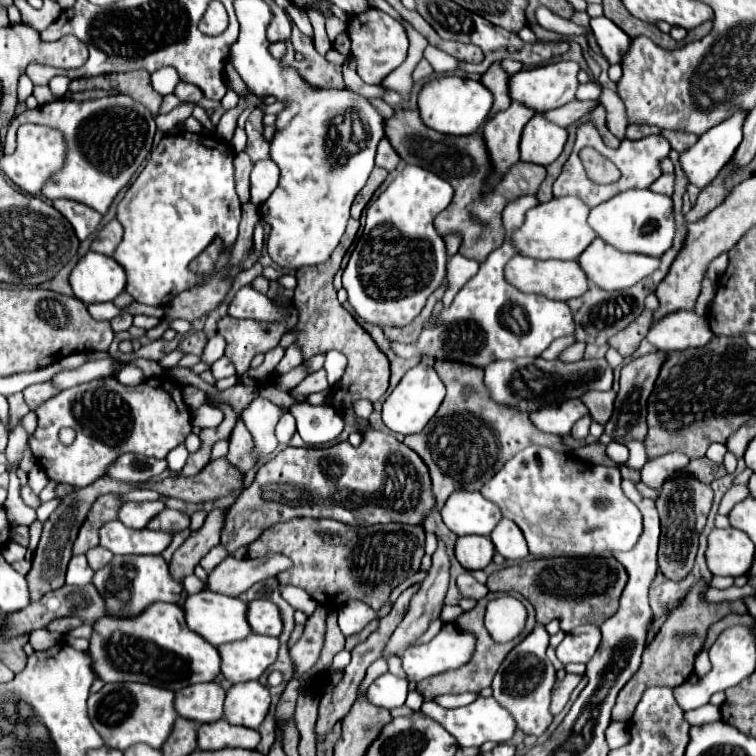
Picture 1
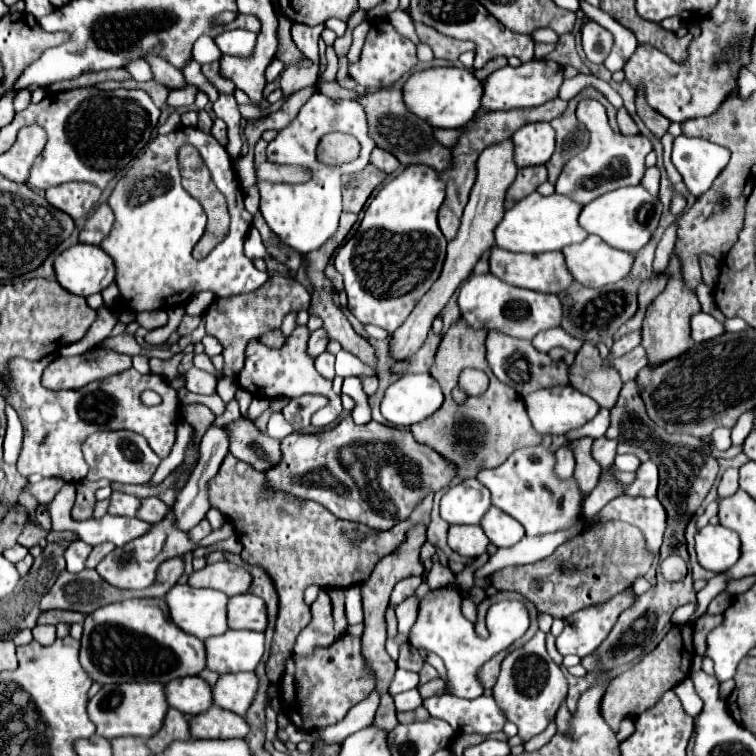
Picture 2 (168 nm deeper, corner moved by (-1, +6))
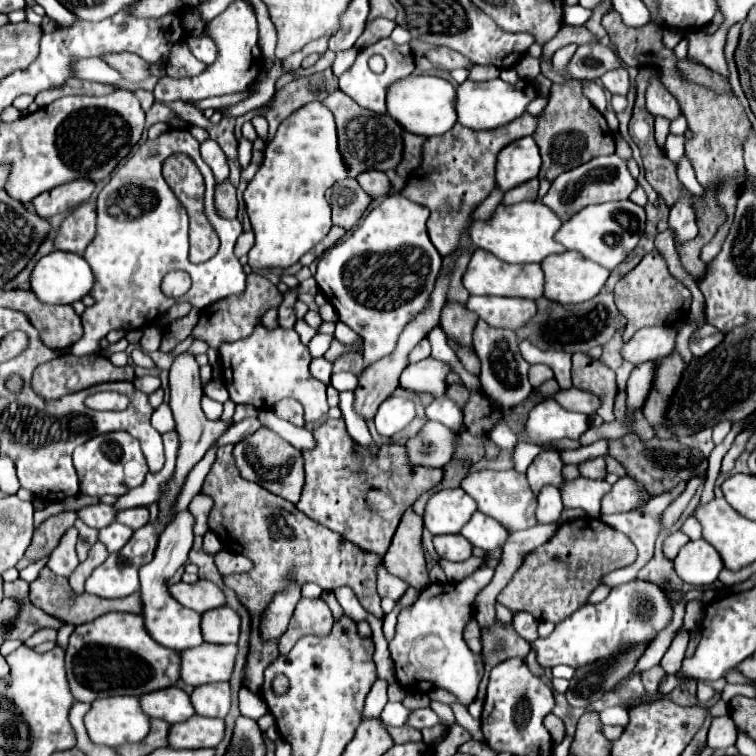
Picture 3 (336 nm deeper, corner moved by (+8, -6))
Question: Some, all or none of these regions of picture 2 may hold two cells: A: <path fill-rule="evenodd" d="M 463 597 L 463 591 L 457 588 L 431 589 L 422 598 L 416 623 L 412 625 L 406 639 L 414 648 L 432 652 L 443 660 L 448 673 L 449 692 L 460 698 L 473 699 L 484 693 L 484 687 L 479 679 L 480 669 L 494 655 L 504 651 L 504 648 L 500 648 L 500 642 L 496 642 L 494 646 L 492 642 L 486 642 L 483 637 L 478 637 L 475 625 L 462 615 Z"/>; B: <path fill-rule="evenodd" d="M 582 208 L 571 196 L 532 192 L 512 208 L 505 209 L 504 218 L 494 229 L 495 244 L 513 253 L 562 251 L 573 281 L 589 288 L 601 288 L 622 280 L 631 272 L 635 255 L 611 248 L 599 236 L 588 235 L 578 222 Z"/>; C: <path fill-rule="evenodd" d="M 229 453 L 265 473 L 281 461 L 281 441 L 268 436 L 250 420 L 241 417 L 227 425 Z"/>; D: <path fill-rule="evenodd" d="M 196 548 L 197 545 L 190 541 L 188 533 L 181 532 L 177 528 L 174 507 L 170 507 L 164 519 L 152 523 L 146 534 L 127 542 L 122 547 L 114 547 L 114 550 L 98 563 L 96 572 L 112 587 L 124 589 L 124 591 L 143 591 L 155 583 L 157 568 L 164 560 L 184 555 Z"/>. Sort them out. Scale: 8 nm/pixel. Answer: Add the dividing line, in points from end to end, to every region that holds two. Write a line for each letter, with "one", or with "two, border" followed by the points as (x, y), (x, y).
A: one
B: two, border (589, 235), (578, 243), (571, 243), (560, 250)
C: one
D: one

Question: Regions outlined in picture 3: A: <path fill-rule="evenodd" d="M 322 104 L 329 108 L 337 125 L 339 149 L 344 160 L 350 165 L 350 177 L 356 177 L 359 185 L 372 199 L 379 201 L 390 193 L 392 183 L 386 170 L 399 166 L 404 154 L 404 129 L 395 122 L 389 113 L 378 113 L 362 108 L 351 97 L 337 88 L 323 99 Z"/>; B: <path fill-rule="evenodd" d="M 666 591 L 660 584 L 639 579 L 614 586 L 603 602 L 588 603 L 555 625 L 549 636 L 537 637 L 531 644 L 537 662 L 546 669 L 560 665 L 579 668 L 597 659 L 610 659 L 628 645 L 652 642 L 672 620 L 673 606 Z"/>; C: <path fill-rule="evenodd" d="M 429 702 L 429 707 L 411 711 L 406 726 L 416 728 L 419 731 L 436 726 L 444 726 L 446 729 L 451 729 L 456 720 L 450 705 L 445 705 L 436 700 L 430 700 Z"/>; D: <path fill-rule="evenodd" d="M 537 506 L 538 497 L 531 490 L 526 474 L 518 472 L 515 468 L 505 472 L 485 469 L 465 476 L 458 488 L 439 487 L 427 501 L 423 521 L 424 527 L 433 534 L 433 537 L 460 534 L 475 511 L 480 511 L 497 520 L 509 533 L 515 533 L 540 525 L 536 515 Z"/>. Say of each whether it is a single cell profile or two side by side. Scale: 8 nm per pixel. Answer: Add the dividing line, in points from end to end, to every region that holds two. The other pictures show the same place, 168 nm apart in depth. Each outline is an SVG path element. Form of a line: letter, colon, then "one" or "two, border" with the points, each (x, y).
A: two, border (384, 171), (367, 169), (363, 170), (356, 177)
B: one
C: two, border (429, 707), (441, 718), (452, 726)
D: two, border (459, 487), (474, 501), (478, 510)

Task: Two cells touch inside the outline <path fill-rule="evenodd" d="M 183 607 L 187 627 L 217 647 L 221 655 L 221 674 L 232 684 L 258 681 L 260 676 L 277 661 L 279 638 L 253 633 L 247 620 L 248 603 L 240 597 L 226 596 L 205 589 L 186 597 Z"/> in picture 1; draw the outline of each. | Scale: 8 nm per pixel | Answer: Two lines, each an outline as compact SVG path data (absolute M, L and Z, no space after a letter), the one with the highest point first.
M205 589L186 597L183 607L187 627L205 638L212 646L219 647L222 644L239 641L253 633L247 620L248 603L241 600L240 597L226 596Z
M251 633L242 640L217 647L221 655L221 674L232 684L259 680L277 661L278 637Z

